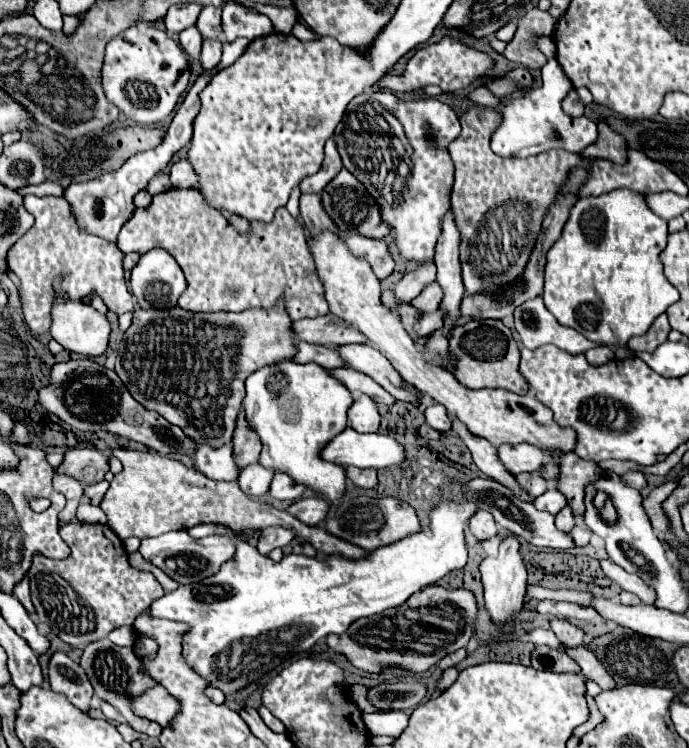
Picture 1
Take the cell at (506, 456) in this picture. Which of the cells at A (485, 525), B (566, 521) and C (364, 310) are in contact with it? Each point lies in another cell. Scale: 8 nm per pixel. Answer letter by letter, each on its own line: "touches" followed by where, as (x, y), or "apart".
A: apart
B: apart
C: touches (521, 442)

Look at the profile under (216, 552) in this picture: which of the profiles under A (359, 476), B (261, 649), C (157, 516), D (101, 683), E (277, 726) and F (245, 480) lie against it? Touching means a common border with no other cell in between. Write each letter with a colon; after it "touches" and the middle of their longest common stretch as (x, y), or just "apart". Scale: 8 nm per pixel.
A: apart
B: touches (217, 571)
C: touches (163, 533)
D: apart
E: apart
F: apart

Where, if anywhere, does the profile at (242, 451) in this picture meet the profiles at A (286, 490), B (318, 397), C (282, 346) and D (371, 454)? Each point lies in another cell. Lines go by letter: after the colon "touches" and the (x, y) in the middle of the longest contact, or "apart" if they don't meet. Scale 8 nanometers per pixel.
A: apart
B: touches (254, 433)
C: touches (235, 428)
D: apart

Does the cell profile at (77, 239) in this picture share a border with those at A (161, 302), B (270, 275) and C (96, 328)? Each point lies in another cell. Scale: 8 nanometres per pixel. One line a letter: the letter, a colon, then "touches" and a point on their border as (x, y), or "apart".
A: touches (132, 295)
B: touches (120, 249)
C: touches (61, 297)

